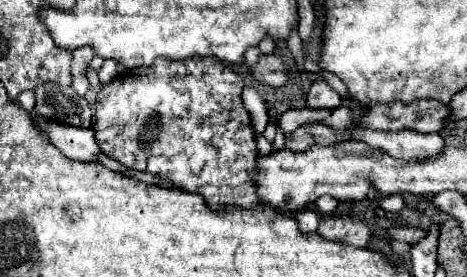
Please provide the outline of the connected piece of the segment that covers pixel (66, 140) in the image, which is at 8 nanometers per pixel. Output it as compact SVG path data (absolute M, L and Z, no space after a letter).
M31 111L33 121L41 125L41 129L47 133L49 141L61 149L63 155L77 159L77 161L97 161L97 155L101 153L93 129L81 129L81 127L69 127L59 125L57 121L47 121L39 117L35 111Z

